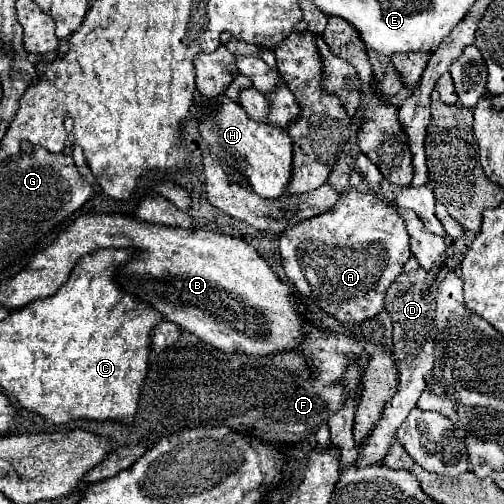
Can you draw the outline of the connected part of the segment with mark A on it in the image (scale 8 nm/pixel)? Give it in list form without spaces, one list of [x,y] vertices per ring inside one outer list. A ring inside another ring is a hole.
[[[355,189],[341,193],[333,209],[283,231],[279,237],[279,251],[285,265],[285,275],[295,283],[297,291],[339,321],[365,321],[383,311],[385,291],[397,279],[397,275],[403,273],[403,265],[411,257],[409,235],[403,219],[393,211],[393,207],[389,207],[389,203],[371,193],[359,193]]]

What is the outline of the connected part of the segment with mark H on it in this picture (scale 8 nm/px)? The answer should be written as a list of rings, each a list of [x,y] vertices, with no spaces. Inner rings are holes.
[[[225,95],[219,97],[219,107],[223,109],[215,111],[213,117],[207,117],[205,109],[201,115],[201,137],[211,145],[211,153],[215,153],[223,165],[231,165],[237,157],[247,159],[249,167],[245,169],[245,179],[249,181],[251,189],[265,199],[281,197],[289,185],[289,175],[293,175],[293,141],[289,139],[289,133],[281,127],[249,119],[245,109]]]

